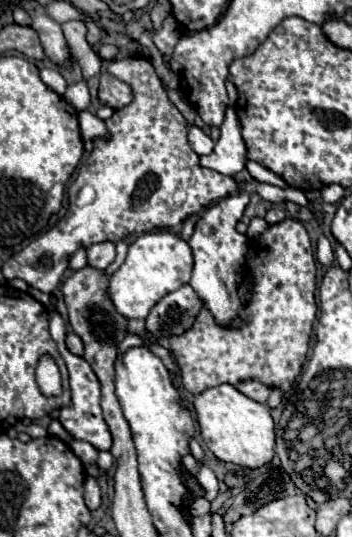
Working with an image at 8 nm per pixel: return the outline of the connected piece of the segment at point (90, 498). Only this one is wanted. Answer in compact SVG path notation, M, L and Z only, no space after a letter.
M87 476L83 488L85 488L85 504L87 504L87 508L89 510L99 508L99 504L101 504L101 490L99 490L97 480L93 476Z

